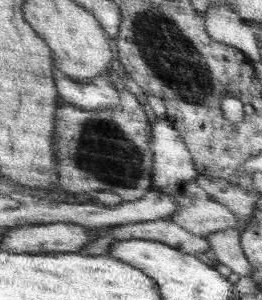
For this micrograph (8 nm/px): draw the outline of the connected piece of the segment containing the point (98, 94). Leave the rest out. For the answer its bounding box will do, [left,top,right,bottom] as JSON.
[57,70,119,110]

